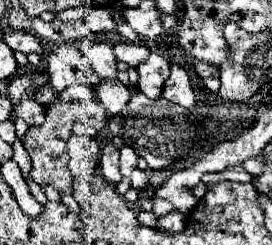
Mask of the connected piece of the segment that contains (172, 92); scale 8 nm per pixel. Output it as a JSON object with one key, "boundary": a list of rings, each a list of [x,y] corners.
{"boundary":[[[171,65],[171,75],[163,83],[163,97],[193,111],[193,107],[195,107],[193,87],[191,87],[187,71],[181,65]]]}

